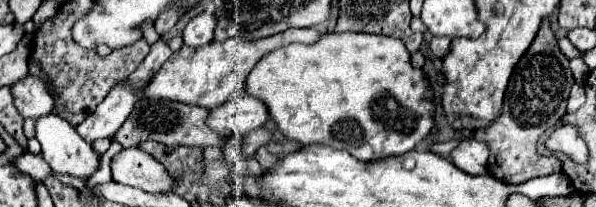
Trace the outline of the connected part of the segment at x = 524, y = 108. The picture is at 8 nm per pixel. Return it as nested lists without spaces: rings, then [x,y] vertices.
[[[544,20],[532,46],[514,68],[514,74],[504,94],[502,114],[474,134],[478,140],[490,144],[488,172],[494,178],[508,184],[522,184],[538,176],[562,172],[562,162],[556,156],[538,154],[536,144],[540,134],[554,128],[566,114],[566,102],[572,86],[574,78],[568,66],[568,58],[558,48],[558,40],[550,30],[550,24]]]

